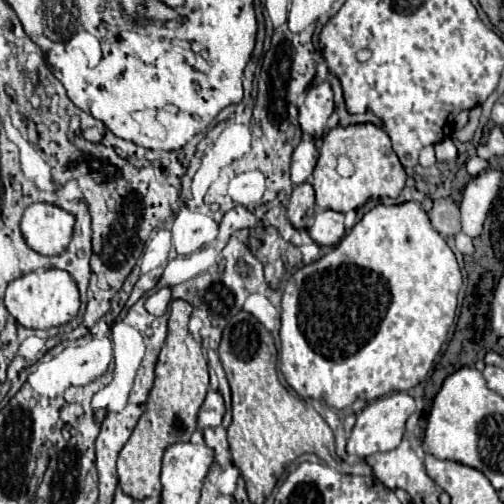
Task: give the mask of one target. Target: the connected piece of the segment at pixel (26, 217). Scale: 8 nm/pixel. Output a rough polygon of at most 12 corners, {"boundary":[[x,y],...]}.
{"boundary":[[51,203],[29,205],[21,233],[41,255],[71,241],[75,215]]}

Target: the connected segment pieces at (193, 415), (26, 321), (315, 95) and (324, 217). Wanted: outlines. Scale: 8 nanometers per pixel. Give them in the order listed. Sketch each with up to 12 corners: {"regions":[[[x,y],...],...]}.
{"regions":[[[173,299],[147,411],[117,459],[133,499],[161,495],[161,457],[197,429],[209,365]],[[63,269],[9,283],[5,307],[29,329],[49,329],[79,311],[79,289]],[[325,79],[305,91],[303,133],[321,139],[335,103]],[[319,209],[309,235],[317,245],[337,245],[345,215]]]}

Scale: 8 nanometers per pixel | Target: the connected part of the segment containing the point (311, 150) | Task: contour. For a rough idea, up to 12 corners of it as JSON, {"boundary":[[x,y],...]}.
{"boundary":[[303,135],[293,151],[291,181],[307,181],[317,165],[317,145]]}

